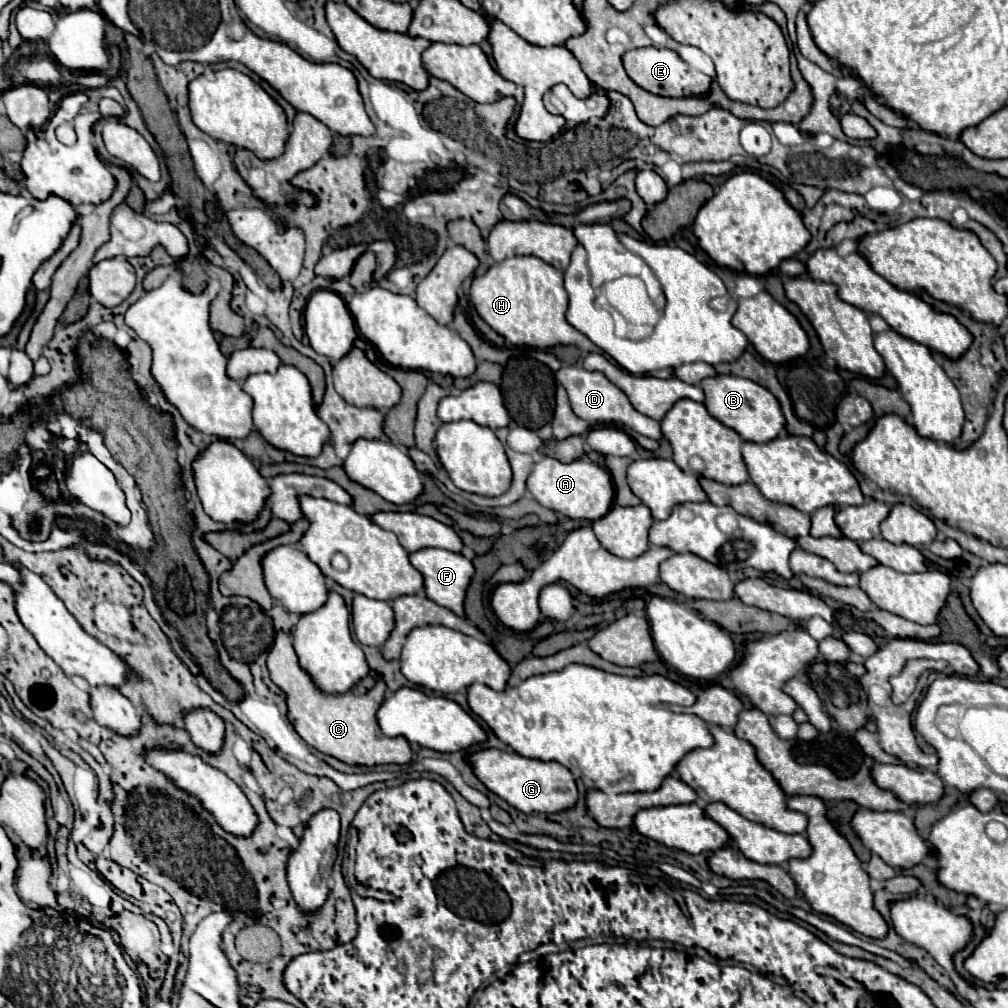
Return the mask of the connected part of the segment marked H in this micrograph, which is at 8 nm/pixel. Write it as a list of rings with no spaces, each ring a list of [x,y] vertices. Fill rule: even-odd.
[[[513,256],[493,264],[483,276],[473,278],[469,298],[479,316],[513,346],[547,350],[555,344],[573,344],[583,352],[601,352],[601,348],[565,320],[567,292],[563,272],[535,256]]]

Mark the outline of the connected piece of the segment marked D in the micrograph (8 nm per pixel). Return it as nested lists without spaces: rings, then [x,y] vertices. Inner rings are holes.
[[[563,366],[557,374],[557,380],[565,386],[567,394],[569,394],[569,400],[571,400],[571,408],[573,412],[583,418],[583,420],[589,420],[589,422],[617,422],[617,424],[623,424],[647,438],[653,438],[653,440],[661,440],[663,434],[661,434],[661,424],[649,416],[643,416],[639,414],[631,402],[627,400],[627,396],[613,384],[605,378],[605,374],[601,372],[589,372],[585,368],[577,368],[577,366]]]

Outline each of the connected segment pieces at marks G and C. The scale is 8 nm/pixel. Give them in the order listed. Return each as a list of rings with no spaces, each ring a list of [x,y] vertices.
[[[481,750],[469,756],[469,762],[477,774],[477,778],[499,798],[503,798],[507,804],[517,808],[519,812],[531,814],[557,814],[561,810],[573,808],[577,804],[577,786],[573,774],[561,766],[559,762],[541,762],[525,758],[513,750]]]
[[[285,632],[275,636],[275,644],[267,658],[267,668],[271,672],[271,680],[285,692],[287,696],[287,712],[289,720],[293,720],[293,728],[297,734],[317,748],[323,754],[335,756],[347,764],[361,764],[361,766],[377,766],[377,764],[407,764],[413,758],[411,744],[405,738],[387,738],[379,724],[377,724],[377,708],[381,706],[387,686],[379,680],[373,690],[363,696],[343,694],[333,696],[321,692],[311,676],[299,666],[297,654],[291,646],[291,638]]]

